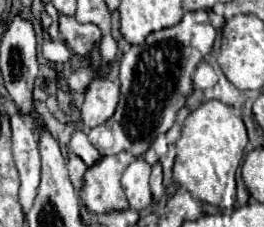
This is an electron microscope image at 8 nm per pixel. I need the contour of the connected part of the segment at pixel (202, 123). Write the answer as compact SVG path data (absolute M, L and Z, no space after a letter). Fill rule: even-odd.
M222 101L202 103L182 125L182 137L176 143L174 181L202 203L210 203L220 209L232 207L236 201L234 175L244 157L246 143L248 137L242 117L236 115L230 105Z

